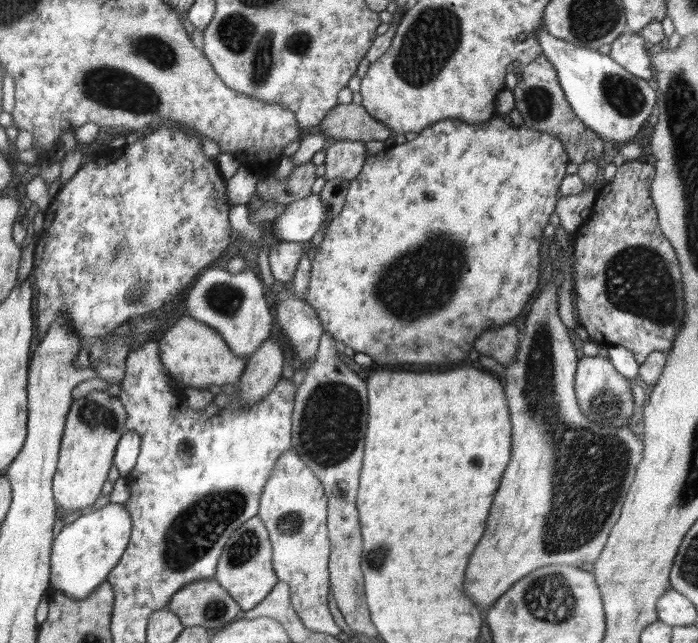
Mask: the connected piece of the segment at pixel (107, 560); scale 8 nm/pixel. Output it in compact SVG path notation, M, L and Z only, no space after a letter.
M108 503L100 510L86 511L77 520L65 524L53 538L50 557L50 590L61 590L80 600L100 586L122 558L131 535L132 519L125 503Z

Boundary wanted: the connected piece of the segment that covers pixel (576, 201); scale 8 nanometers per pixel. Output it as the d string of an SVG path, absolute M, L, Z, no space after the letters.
M588 187L580 194L562 195L557 200L555 213L559 216L562 228L567 232L576 233L583 224L580 212L585 208L592 208L597 193L597 188Z

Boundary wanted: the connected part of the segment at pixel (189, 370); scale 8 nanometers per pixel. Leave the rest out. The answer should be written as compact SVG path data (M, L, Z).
M182 315L158 340L159 353L168 377L178 382L180 387L207 389L210 384L238 384L244 373L247 359L234 354L217 330L194 320L190 315Z

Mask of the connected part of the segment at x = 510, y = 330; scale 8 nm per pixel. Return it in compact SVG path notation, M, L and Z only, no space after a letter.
M508 323L500 328L482 332L474 341L473 348L480 355L484 354L484 356L494 358L506 368L515 361L521 335L516 326Z

